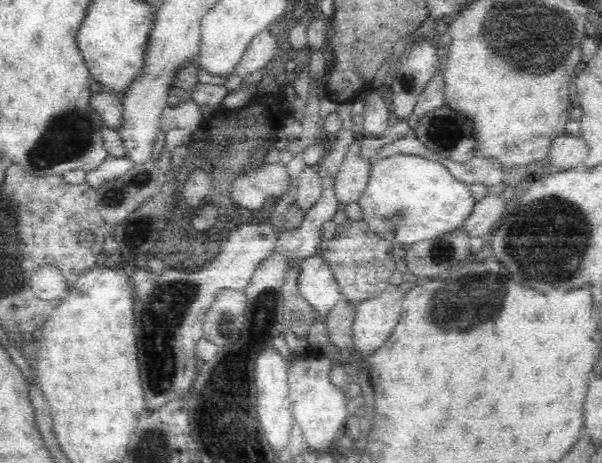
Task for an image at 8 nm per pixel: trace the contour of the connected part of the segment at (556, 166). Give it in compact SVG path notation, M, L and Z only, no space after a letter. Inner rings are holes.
M562 135L556 138L546 150L545 157L548 157L550 173L564 173L578 167L585 155L583 141L579 137Z

